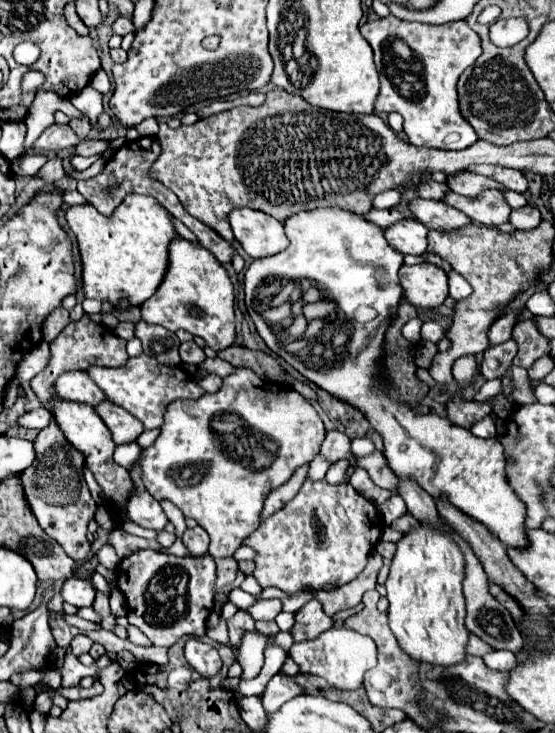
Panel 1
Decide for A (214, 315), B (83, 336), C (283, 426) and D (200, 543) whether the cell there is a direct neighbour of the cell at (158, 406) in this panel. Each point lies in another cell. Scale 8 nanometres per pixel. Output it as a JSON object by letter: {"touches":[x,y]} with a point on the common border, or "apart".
{"A":"apart","B":{"touches":[108,367]},"C":{"touches":[176,399]},"D":"apart"}

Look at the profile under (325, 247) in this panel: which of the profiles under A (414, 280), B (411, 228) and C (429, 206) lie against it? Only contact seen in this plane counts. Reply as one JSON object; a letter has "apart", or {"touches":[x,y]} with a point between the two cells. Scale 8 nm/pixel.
{"A":{"touches":[399,282]},"B":{"touches":[391,244]},"C":"apart"}

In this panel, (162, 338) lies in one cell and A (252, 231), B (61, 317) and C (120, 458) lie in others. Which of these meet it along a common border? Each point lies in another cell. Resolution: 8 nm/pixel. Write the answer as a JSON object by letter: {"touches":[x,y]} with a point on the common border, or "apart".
{"A":"apart","B":"apart","C":"apart"}

